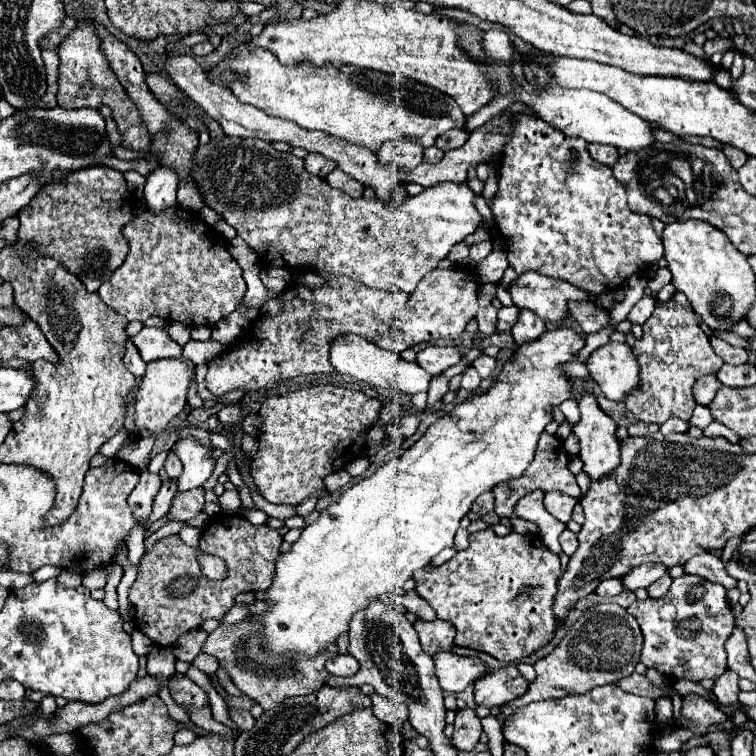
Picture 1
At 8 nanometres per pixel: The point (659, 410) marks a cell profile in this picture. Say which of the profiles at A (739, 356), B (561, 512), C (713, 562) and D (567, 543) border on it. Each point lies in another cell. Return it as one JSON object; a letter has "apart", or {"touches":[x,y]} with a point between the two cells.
{"A":{"touches":[715,352]},"B":"apart","C":"apart","D":"apart"}

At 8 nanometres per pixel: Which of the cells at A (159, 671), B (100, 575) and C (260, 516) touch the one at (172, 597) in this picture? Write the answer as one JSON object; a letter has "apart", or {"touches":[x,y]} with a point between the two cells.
{"A":{"touches":[162,645]},"B":"apart","C":{"touches":[250,521]}}

